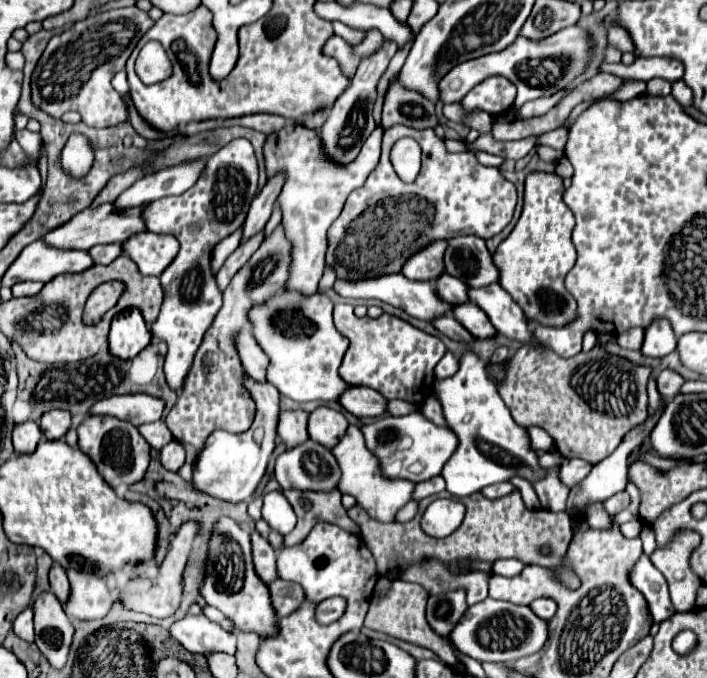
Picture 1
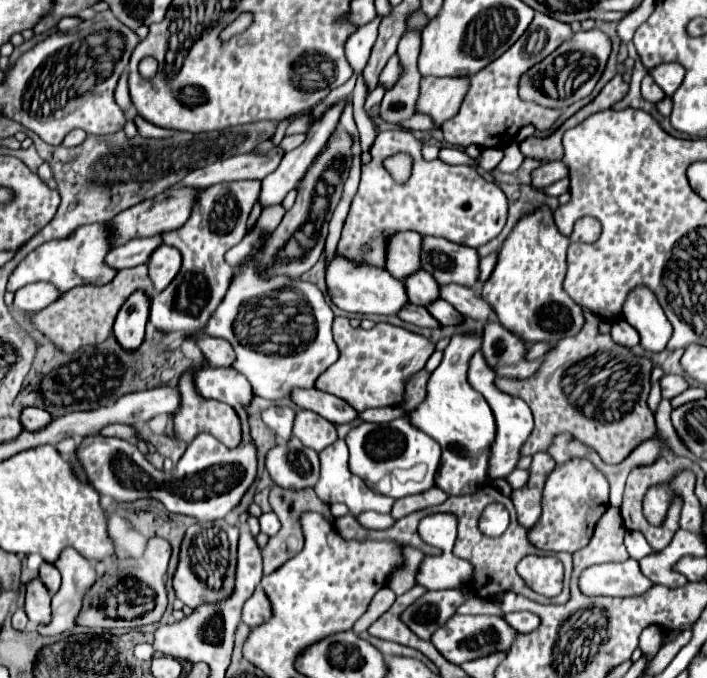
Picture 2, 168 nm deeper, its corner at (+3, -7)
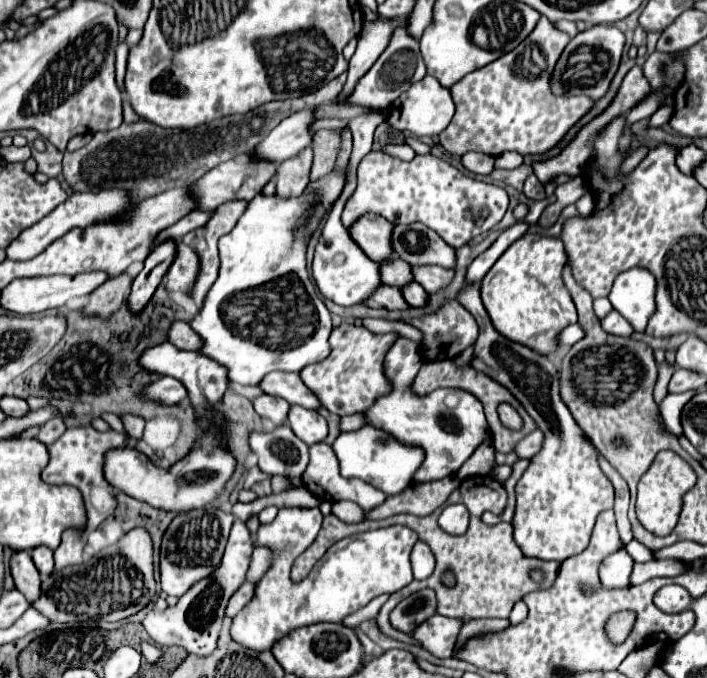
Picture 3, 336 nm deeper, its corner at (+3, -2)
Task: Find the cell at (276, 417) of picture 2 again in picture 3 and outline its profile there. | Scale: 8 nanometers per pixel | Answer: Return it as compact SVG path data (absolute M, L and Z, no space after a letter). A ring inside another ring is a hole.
M260 395L260 397L252 399L252 405L260 417L270 419L274 425L282 425L286 421L288 409L290 409L290 405L284 399L270 397L270 395Z

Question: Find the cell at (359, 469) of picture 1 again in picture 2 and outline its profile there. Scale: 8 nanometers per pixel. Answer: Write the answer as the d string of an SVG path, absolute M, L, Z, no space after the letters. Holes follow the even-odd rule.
M336 440L334 444L330 444L328 448L324 448L320 454L320 480L318 484L314 486L314 492L328 504L334 504L334 502L342 502L348 506L350 514L358 516L362 512L368 512L368 510L374 510L374 512L390 512L392 510L392 504L394 500L388 498L388 496L382 496L382 494L376 494L372 492L364 480L360 480L358 476L352 476L350 468L348 468L348 446L344 444L344 440Z

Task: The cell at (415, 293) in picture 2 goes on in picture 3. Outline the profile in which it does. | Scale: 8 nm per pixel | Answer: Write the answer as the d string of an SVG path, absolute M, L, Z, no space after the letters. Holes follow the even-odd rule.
M392 257L388 263L380 263L380 281L386 285L402 287L412 281L412 271L410 265L398 257Z

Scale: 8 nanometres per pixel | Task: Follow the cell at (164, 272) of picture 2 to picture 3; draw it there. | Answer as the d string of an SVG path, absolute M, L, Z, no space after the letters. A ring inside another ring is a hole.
M178 243L176 259L166 273L166 289L170 293L188 295L188 287L192 287L192 279L196 279L196 271L200 271L200 259L196 259L196 251L192 251L184 243Z

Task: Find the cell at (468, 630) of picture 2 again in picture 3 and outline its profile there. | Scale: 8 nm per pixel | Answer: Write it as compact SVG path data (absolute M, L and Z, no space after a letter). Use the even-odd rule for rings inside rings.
M434 615L432 619L426 619L424 623L420 623L410 635L434 657L446 659L446 657L452 657L460 627L462 627L460 619Z

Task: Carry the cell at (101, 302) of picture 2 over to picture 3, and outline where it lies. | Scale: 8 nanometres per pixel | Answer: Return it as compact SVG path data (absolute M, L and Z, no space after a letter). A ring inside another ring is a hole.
M122 273L118 277L108 279L94 293L90 293L90 299L88 299L84 311L88 315L90 313L102 315L102 317L112 315L126 301L126 297L130 293L130 285L132 285L132 277L128 273Z

